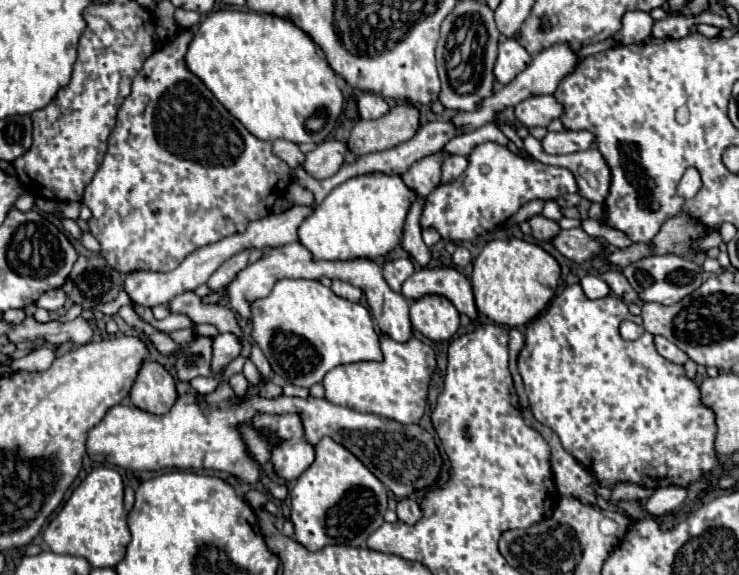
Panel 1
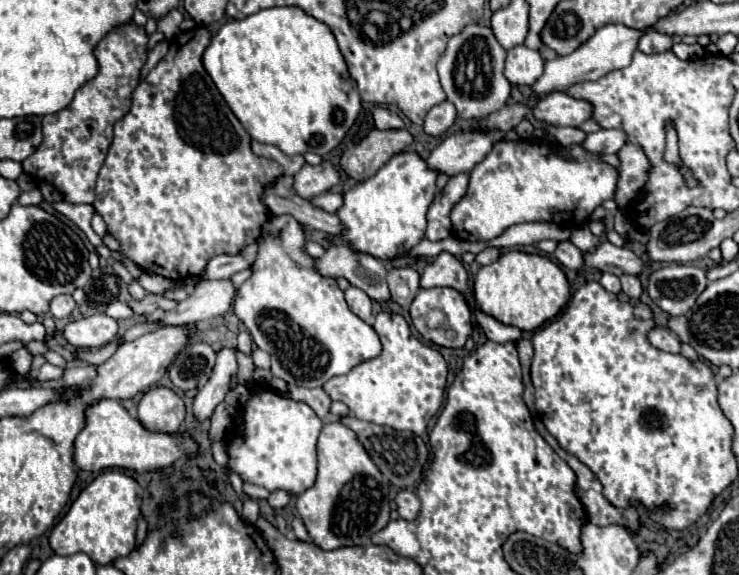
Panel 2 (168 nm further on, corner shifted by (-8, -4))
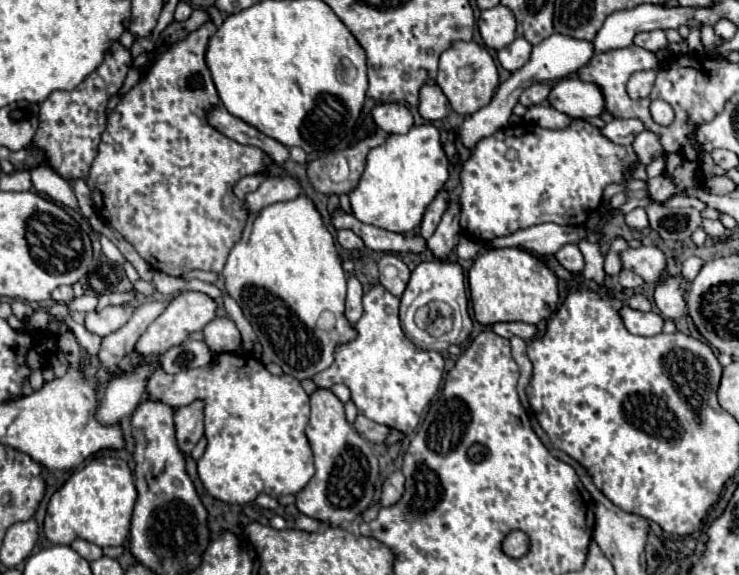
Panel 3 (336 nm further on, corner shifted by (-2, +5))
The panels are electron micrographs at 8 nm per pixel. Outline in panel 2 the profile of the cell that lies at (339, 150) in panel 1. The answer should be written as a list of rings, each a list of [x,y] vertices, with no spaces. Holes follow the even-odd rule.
[[[322,161],[316,167],[306,163],[304,169],[300,169],[294,175],[294,191],[302,199],[312,199],[312,197],[328,191],[330,187],[334,187],[338,181],[340,181],[340,175],[332,167],[332,163]]]

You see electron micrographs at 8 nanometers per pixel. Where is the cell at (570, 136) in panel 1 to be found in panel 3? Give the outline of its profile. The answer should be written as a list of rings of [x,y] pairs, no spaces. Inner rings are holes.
[[[618,118],[600,128],[602,136],[606,136],[608,140],[612,140],[614,144],[620,144],[620,146],[630,146],[634,136],[640,134],[642,130],[644,130],[644,126],[640,120],[618,120]]]

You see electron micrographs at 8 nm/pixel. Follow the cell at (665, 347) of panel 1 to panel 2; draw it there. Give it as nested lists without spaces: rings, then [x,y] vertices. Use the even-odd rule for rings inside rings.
[[[652,327],[648,331],[648,341],[662,349],[662,351],[668,351],[668,353],[680,353],[680,341],[676,339],[676,335],[666,329],[666,327]]]

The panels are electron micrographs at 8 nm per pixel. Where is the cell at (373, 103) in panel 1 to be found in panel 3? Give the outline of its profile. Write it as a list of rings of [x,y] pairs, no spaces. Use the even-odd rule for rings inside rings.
[[[376,104],[372,116],[376,126],[388,134],[406,134],[414,124],[412,114],[404,104]]]

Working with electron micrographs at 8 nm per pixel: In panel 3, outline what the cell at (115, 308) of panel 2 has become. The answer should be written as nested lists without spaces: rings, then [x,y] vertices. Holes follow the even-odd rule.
[[[82,296],[82,298],[74,298],[68,308],[70,310],[78,310],[78,312],[92,312],[98,306],[98,298],[96,296]]]

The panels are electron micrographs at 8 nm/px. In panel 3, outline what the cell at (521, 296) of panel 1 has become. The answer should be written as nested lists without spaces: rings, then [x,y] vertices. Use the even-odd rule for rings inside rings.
[[[520,248],[486,250],[474,258],[468,270],[470,298],[476,320],[480,324],[494,322],[528,322],[548,320],[558,306],[558,278],[554,270],[536,254]]]

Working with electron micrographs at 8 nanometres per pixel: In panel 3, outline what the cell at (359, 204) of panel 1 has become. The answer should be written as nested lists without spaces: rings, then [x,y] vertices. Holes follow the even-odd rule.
[[[434,124],[412,126],[410,132],[390,134],[384,144],[370,150],[362,178],[360,178],[358,186],[348,194],[352,214],[364,224],[386,228],[388,232],[408,234],[420,224],[426,206],[432,202],[432,198],[438,194],[438,190],[446,184],[446,180],[448,180],[448,158],[440,146],[440,132],[434,128]]]

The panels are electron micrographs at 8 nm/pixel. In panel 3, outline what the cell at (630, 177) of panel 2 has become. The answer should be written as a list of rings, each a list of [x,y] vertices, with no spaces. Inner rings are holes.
[[[644,130],[644,132],[640,132],[640,134],[636,136],[632,148],[636,150],[638,160],[640,160],[644,166],[648,166],[654,158],[662,156],[662,146],[660,146],[660,142],[658,142],[658,136],[656,136],[654,132],[648,132],[648,130]]]

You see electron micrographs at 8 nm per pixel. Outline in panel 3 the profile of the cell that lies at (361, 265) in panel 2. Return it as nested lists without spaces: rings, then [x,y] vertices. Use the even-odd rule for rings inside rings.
[[[340,230],[336,240],[346,250],[364,250],[364,242],[352,230]]]

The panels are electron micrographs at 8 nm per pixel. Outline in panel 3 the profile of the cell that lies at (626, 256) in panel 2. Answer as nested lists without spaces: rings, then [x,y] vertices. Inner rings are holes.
[[[628,248],[626,252],[620,252],[622,268],[636,272],[642,276],[646,282],[658,282],[660,274],[666,268],[666,258],[664,252],[658,248]]]

